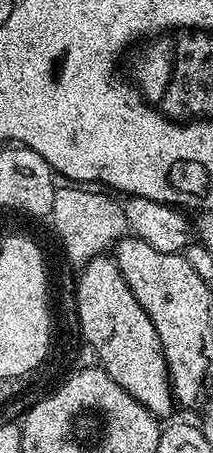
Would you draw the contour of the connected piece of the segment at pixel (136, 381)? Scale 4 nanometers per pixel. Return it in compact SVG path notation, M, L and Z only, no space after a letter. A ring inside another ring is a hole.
M104 253L94 256L88 264L79 268L78 278L75 280L77 320L83 342L89 343L87 346L96 355L96 363L103 367L106 373L110 373L110 377L114 377L114 381L118 381L118 385L122 385L122 389L126 389L126 393L130 393L130 397L138 401L138 405L142 405L157 419L167 420L167 415L171 413L172 407L174 408L174 400L158 329L154 329L154 321L146 317L146 309L142 309L134 293L130 293L130 285L126 285L126 277L122 277L115 258L108 256L107 259L106 256L108 255Z

